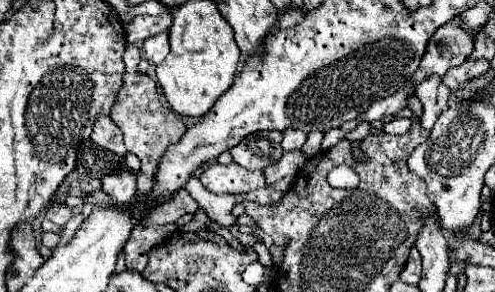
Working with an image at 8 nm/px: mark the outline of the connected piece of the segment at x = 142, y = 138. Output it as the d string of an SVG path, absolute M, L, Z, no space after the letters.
M128 44L126 52L124 52L124 64L126 64L124 86L114 102L110 118L122 130L128 152L134 152L140 158L141 170L137 175L137 194L146 196L152 189L154 172L156 172L162 156L166 154L170 144L174 144L182 138L182 134L186 132L186 126L172 110L164 108L164 104L158 96L156 82L146 74L138 74L138 62L140 62L140 50L134 44Z

